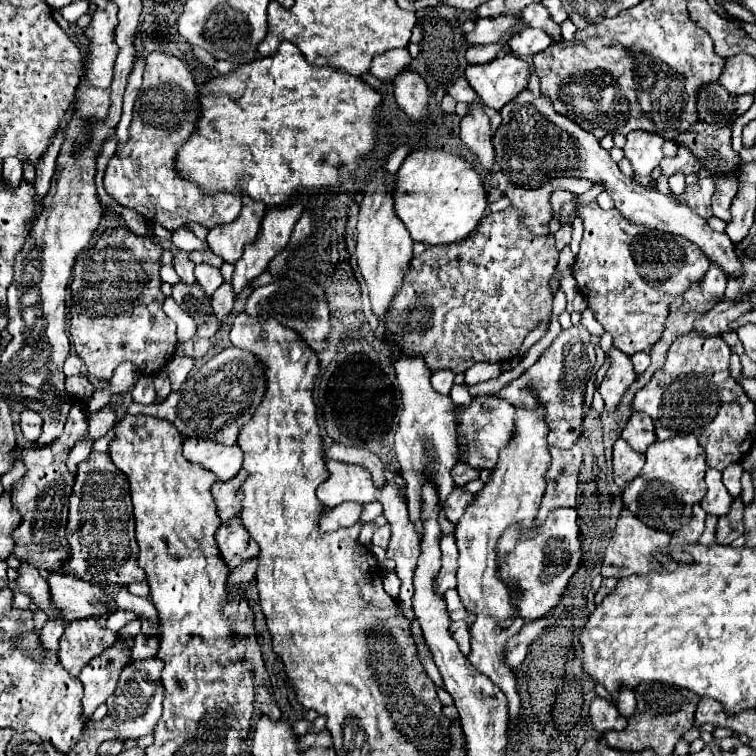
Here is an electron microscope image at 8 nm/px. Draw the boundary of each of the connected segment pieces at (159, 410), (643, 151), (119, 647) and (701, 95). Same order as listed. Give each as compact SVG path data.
M229 346L193 372L183 386L161 404L151 406L155 418L169 420L183 438L203 438L221 444L237 444L241 428L251 420L267 392L263 362L249 350Z
M635 130L629 132L627 144L623 146L625 158L631 162L635 174L639 176L649 176L661 162L663 158L663 138L651 132Z
M119 640L115 646L105 650L101 656L93 658L77 676L83 684L83 698L81 698L81 720L87 722L95 708L103 704L117 686L119 674L123 664L131 662L131 650Z
M721 82L703 84L697 90L697 120L705 124L717 126L733 126L735 124L735 100L737 96L731 94L721 86Z

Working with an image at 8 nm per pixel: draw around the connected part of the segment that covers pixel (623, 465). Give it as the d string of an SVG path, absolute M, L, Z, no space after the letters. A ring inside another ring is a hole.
M623 438L613 446L613 480L623 490L629 480L633 480L645 464L645 456L635 452Z

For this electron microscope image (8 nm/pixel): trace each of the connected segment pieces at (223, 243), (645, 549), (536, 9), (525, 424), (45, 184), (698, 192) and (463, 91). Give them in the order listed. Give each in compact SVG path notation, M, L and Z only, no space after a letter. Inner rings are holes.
M243 196L243 208L241 216L223 226L215 226L209 230L207 244L213 250L213 254L221 256L225 262L237 262L243 254L245 244L251 244L257 238L259 224L265 216L265 204L249 200L249 196Z
M627 508L621 510L619 514L619 520L617 520L617 528L615 528L615 534L605 550L605 558L603 558L603 564L601 564L601 576L603 578L627 578L627 576L633 576L633 574L647 574L651 570L657 570L657 562L653 558L653 552L659 552L663 554L663 548L667 548L669 544L669 534L667 532L661 532L661 530L653 530L649 528L647 524L643 524L641 520L637 520Z
M529 4L529 8L525 8L525 12L521 12L521 20L531 28L541 28L543 32L547 32L551 36L553 44L563 40L559 24L555 24L551 20L551 16L543 4Z
M537 402L535 410L517 408L515 412L515 432L509 444L499 452L499 460L491 470L489 482L473 494L473 502L467 506L465 514L457 522L455 538L459 548L459 570L457 570L457 590L465 608L475 614L475 622L471 624L471 652L467 660L483 672L487 678L497 684L507 700L509 700L509 716L515 718L521 708L521 700L515 688L515 674L505 664L505 644L511 636L515 636L523 620L515 620L511 628L501 630L499 622L505 618L513 618L517 608L511 604L511 592L507 584L497 576L497 540L501 532L505 532L511 524L521 524L523 528L533 526L537 516L537 508L545 494L545 472L551 464L549 444L547 444L549 426L545 422L545 410L541 402Z
M59 130L57 136L53 136L51 144L49 144L49 152L45 152L45 158L41 158L41 164L37 164L37 178L35 178L35 202L41 202L47 192L49 192L49 184L51 178L55 174L55 158L59 154L59 148L63 144L63 132Z
M701 178L697 184L691 184L685 188L685 204L693 208L697 214L703 214L703 218L709 218L711 212L711 196L715 192L713 178Z
M457 78L451 82L451 86L447 88L447 94L451 94L457 102L473 102L477 98L475 90L469 86L469 82L465 78Z

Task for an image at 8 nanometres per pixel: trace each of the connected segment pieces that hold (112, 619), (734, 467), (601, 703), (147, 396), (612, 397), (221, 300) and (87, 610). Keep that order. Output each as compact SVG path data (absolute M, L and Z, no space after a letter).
M117 610L117 612L113 612L113 616L109 616L109 620L107 620L107 626L111 628L111 630L121 630L125 624L129 624L129 622L133 622L133 620L137 620L137 614L135 612L129 612L129 610Z
M731 464L729 468L723 470L723 484L733 498L737 498L741 494L741 474L743 474L741 464Z
M595 698L591 704L591 722L597 732L607 732L607 730L621 730L627 724L627 718L619 714L613 702L605 698Z
M141 376L141 378L135 382L131 396L133 396L135 402L141 402L141 404L153 404L155 398L157 398L155 388L153 388L153 378Z
M612 347L609 350L609 356L611 356L611 364L605 372L605 378L599 386L599 394L603 396L605 400L605 408L611 412L617 408L623 392L635 382L637 374L633 370L633 364L631 364L631 358L621 354L620 350Z
M221 284L213 296L213 310L217 312L219 318L227 318L233 310L233 302L235 302L235 292L233 292L233 286L231 284Z
M57 572L47 574L47 584L53 604L57 606L57 612L65 622L89 618L93 614L97 616L97 612L101 612L101 608L97 608L93 600L97 600L99 588L101 592L105 592L103 586L93 588L89 582L83 582L75 576L63 576Z

